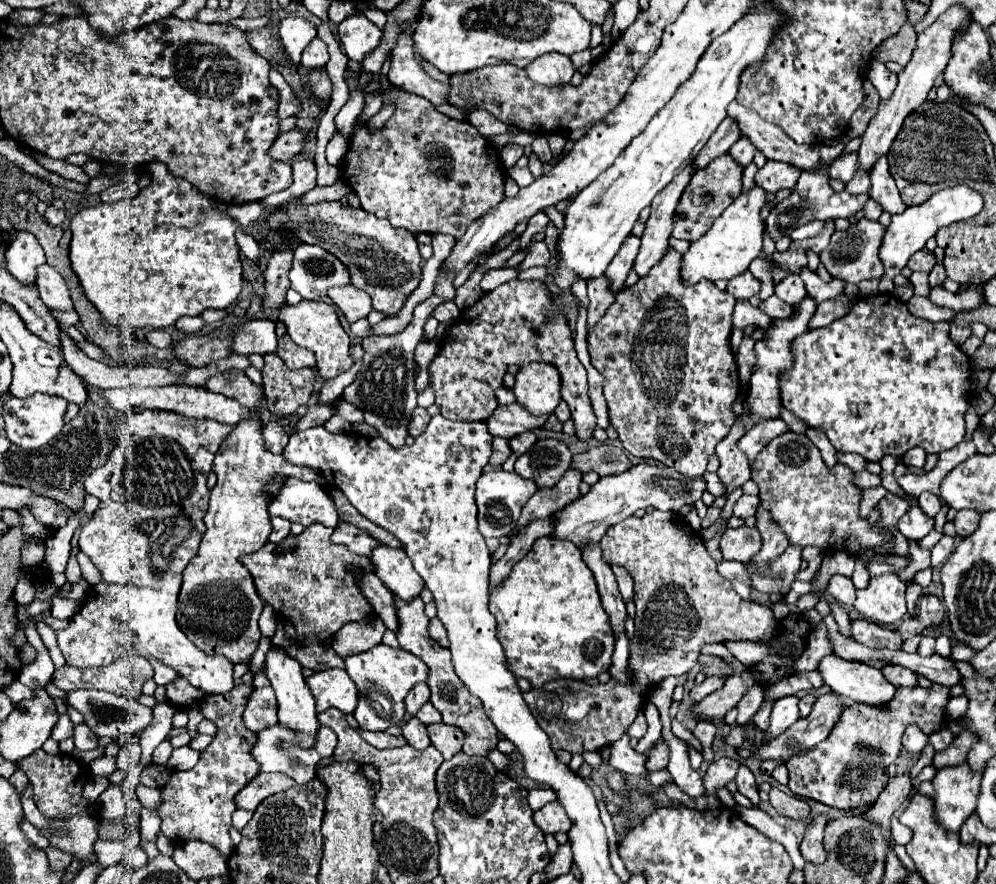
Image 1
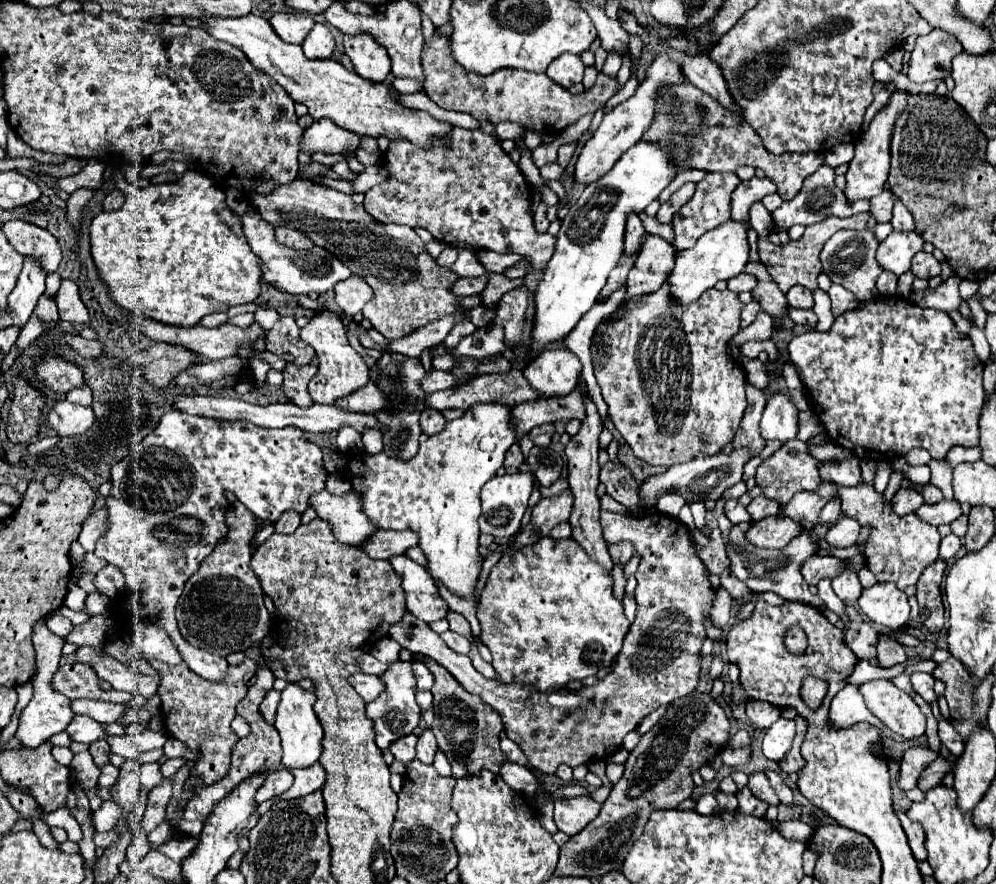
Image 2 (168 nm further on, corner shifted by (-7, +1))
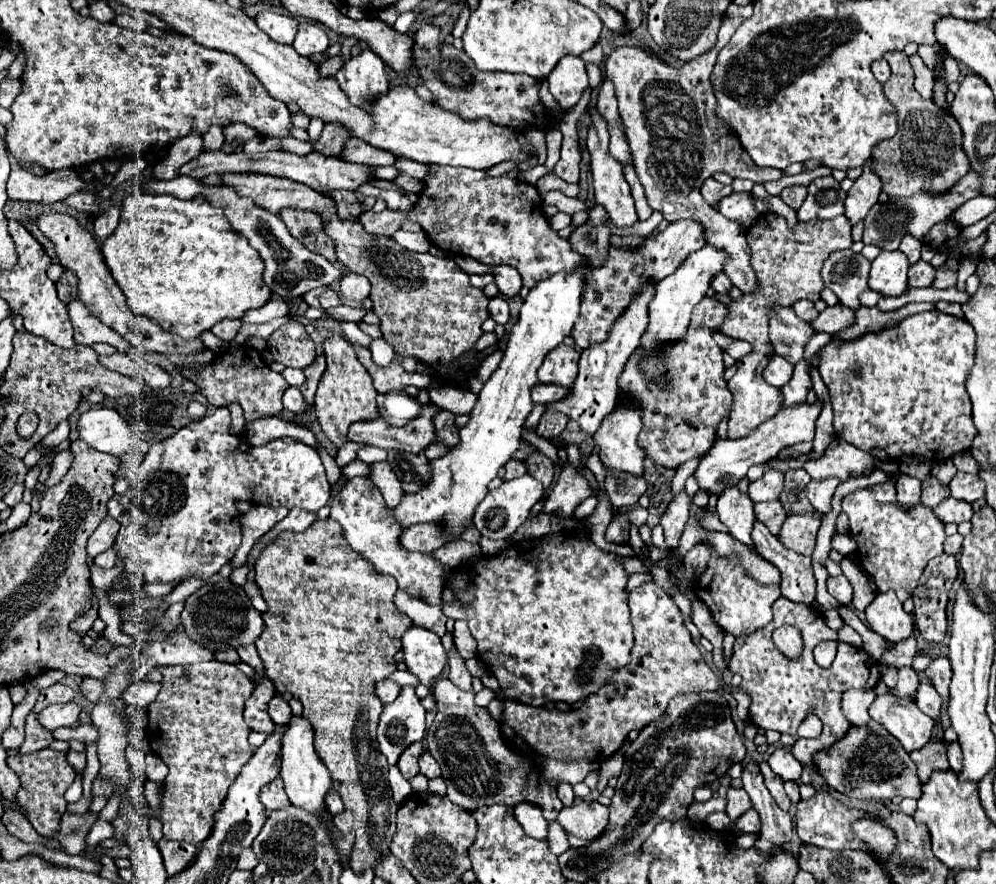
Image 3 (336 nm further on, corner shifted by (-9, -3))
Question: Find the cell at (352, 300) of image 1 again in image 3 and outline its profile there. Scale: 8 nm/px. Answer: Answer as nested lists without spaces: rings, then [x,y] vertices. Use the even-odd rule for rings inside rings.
[[[347,273],[341,277],[341,297],[347,301],[363,303],[369,297],[369,279],[363,275]]]

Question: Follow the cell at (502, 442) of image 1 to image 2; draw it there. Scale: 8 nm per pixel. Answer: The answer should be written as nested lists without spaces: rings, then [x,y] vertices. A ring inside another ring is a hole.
[[[517,443],[511,445],[511,449],[507,451],[507,457],[505,457],[505,467],[515,467],[515,469],[519,469],[523,461],[525,461],[525,459],[523,459],[523,453],[521,453],[519,445],[517,445]]]

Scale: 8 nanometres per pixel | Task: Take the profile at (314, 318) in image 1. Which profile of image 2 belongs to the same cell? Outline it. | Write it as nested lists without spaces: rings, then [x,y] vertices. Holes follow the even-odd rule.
[[[333,311],[317,313],[309,321],[309,325],[301,329],[301,339],[315,349],[319,359],[319,371],[309,383],[309,395],[315,403],[333,405],[337,399],[343,399],[369,383],[369,367],[365,365],[361,355],[349,345],[345,325]]]

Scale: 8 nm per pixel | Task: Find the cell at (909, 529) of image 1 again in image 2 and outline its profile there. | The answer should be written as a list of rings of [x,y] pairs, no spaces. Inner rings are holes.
[[[943,499],[943,501],[935,503],[935,505],[923,503],[915,513],[919,515],[919,519],[939,527],[943,523],[953,523],[961,515],[961,507],[959,507],[959,503],[955,499],[951,499],[951,501]]]

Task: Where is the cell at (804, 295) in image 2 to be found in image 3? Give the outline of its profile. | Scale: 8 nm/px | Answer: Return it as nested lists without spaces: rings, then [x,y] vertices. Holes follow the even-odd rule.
[[[799,299],[797,303],[793,303],[793,309],[795,309],[797,317],[801,317],[803,321],[813,321],[819,315],[815,305],[811,301],[805,301],[805,299]]]

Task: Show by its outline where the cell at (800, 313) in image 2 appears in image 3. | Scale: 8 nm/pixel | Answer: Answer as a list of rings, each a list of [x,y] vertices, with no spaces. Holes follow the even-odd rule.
[[[835,305],[835,307],[827,307],[823,313],[819,313],[819,317],[811,321],[811,327],[815,331],[835,333],[835,331],[841,331],[843,327],[851,325],[853,319],[855,319],[853,309],[849,309],[845,305]]]

